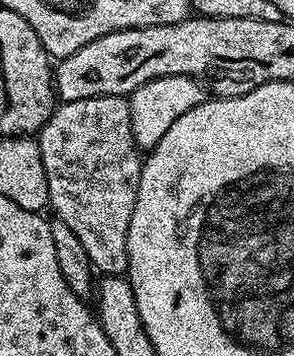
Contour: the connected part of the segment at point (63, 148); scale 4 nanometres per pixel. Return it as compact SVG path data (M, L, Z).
M94 97L93 99L77 99L56 104L53 115L45 123L45 127L37 134L41 163L45 163L45 179L49 183L49 209L61 223L65 223L77 235L81 247L85 247L85 255L89 255L92 265L103 275L123 275L127 271L127 236L129 235L129 219L133 215L133 203L137 199L137 183L143 170L144 158L141 150L135 145L131 112L127 106L127 97Z

